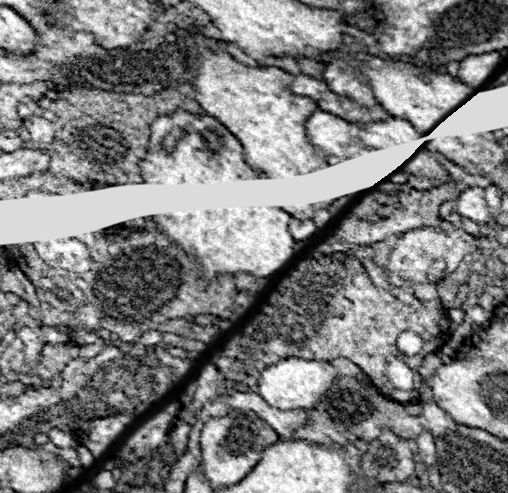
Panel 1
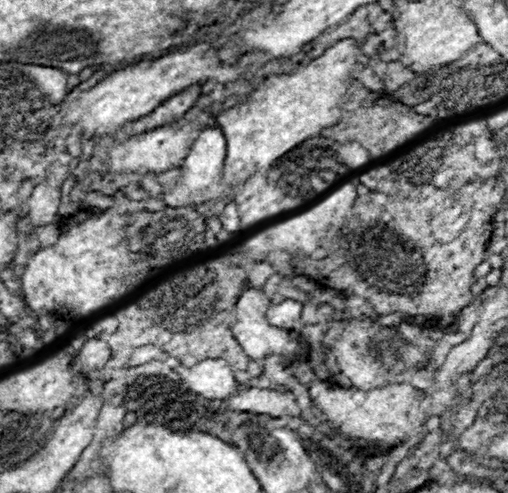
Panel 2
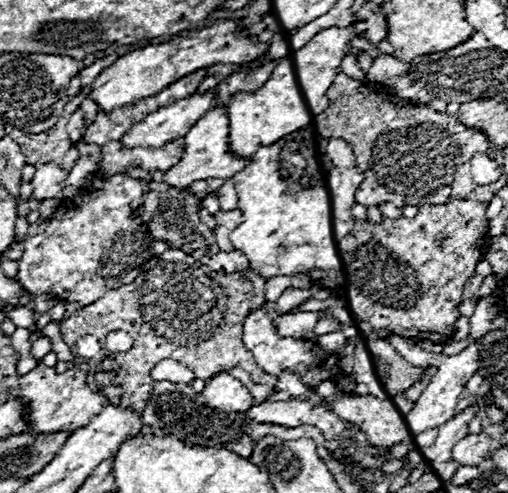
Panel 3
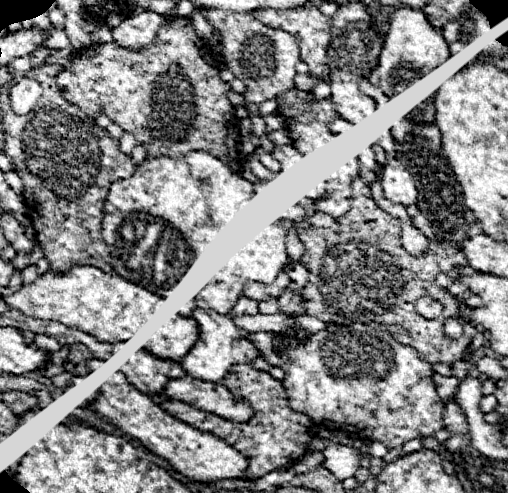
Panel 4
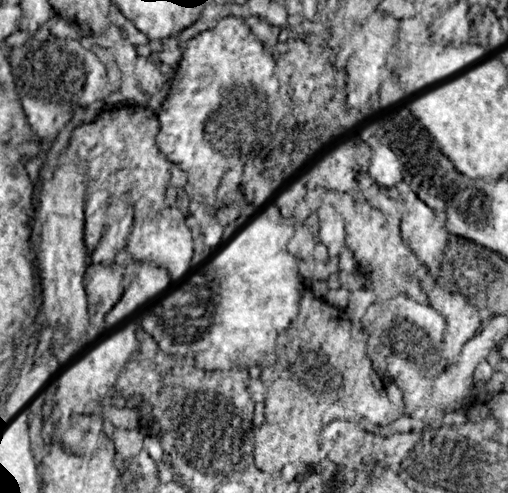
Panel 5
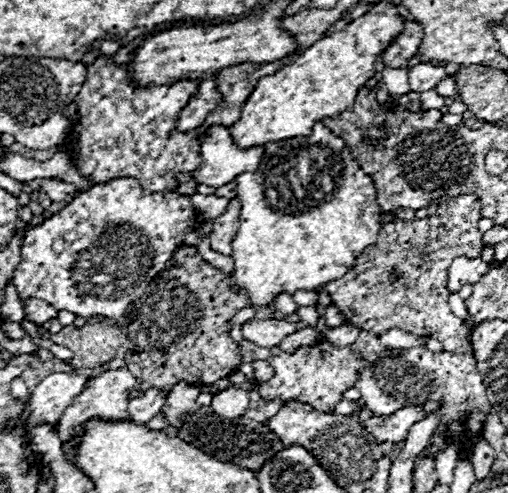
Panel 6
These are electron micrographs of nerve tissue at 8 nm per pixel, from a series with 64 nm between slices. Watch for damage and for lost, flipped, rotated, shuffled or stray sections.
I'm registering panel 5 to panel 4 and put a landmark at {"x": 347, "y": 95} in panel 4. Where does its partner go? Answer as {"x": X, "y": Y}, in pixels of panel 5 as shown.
{"x": 421, "y": 239}

